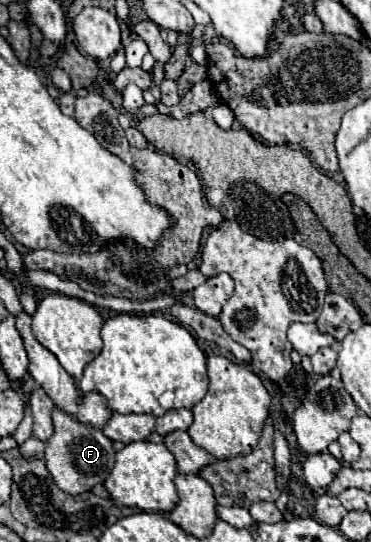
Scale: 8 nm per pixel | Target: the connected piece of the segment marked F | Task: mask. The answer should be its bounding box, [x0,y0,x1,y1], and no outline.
[45,408,115,496]

